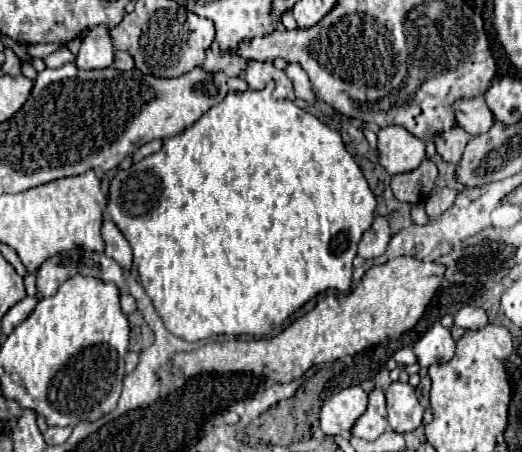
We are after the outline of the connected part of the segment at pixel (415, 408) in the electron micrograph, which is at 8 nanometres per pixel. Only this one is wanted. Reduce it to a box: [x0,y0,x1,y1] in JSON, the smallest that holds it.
[387,382,423,434]

